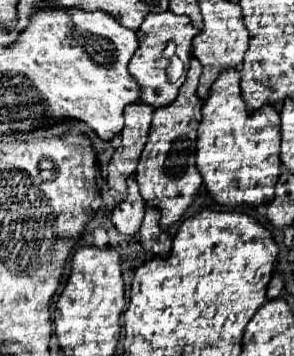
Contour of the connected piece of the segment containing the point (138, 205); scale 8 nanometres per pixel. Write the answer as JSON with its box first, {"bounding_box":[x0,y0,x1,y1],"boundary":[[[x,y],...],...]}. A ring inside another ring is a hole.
{"bounding_box":[110,176,146,236],"boundary":[[[130,176],[128,198],[122,200],[110,214],[118,232],[122,232],[124,236],[136,234],[142,224],[142,218],[144,218],[144,206],[146,206],[146,202],[142,200],[142,196],[138,192],[138,182],[134,180],[134,176]]]}

